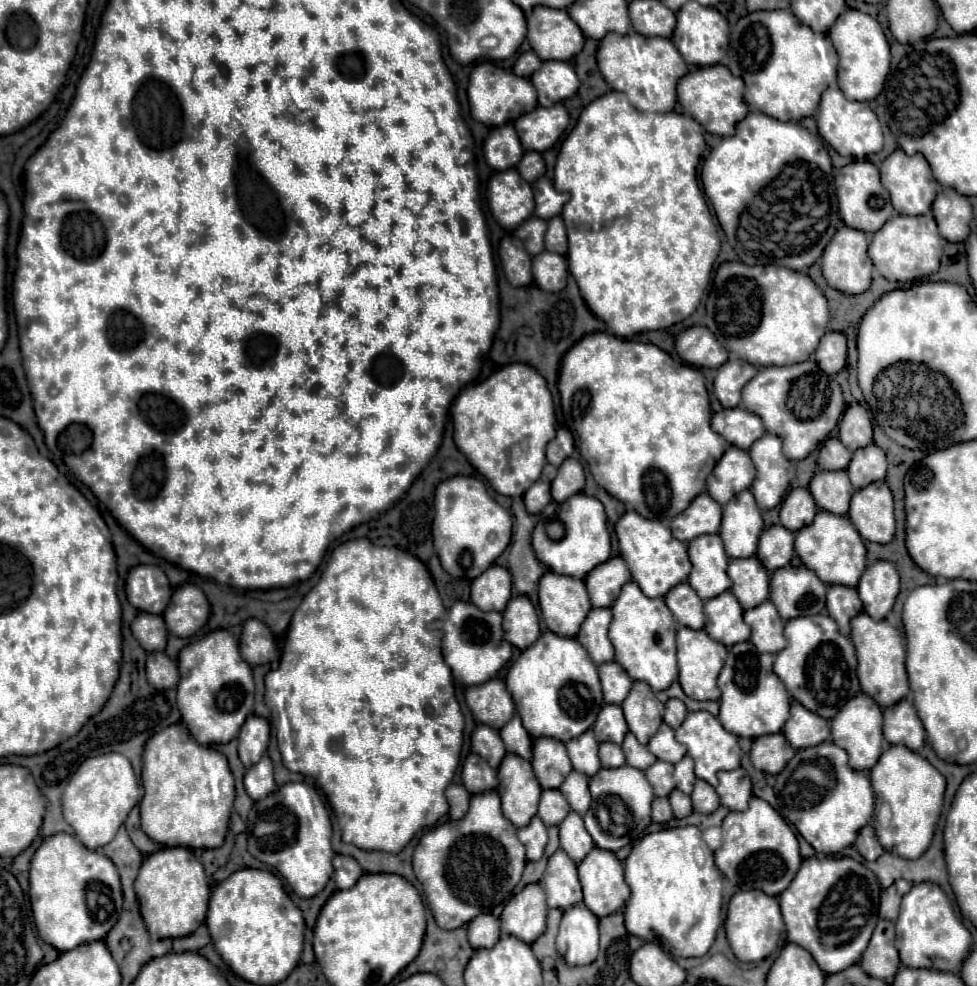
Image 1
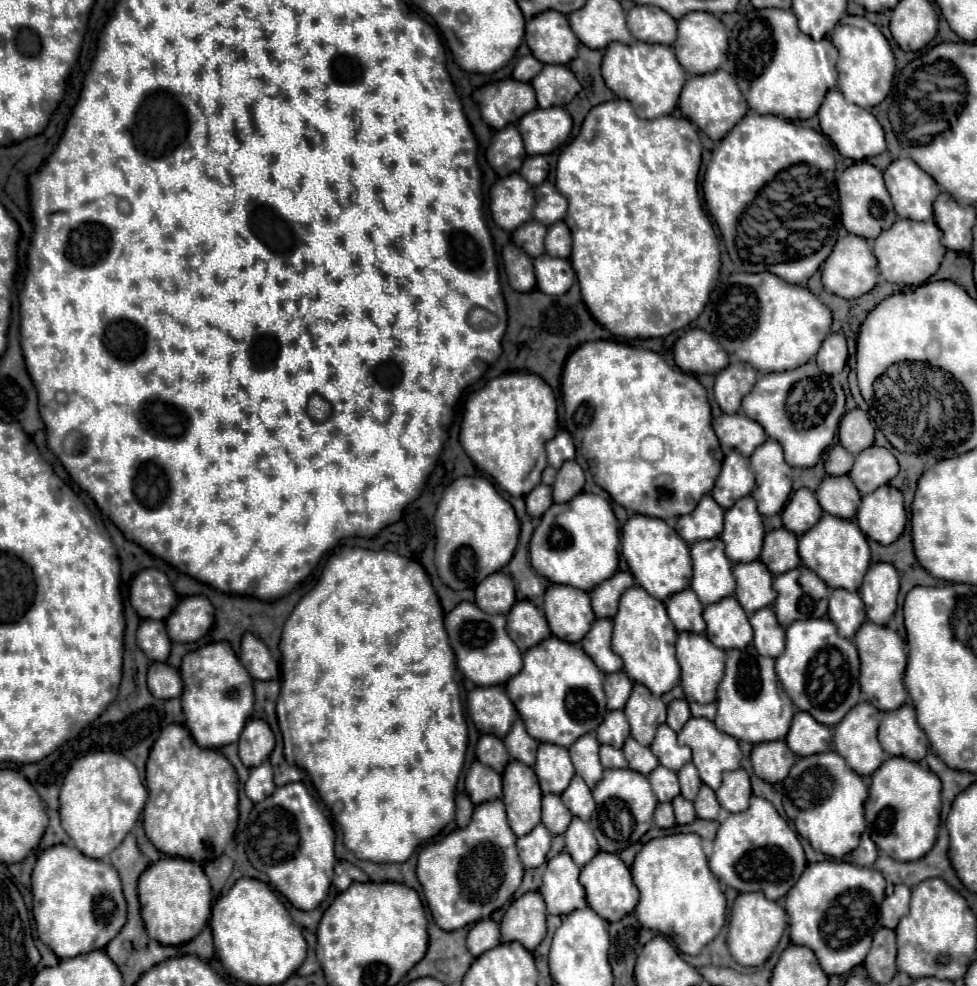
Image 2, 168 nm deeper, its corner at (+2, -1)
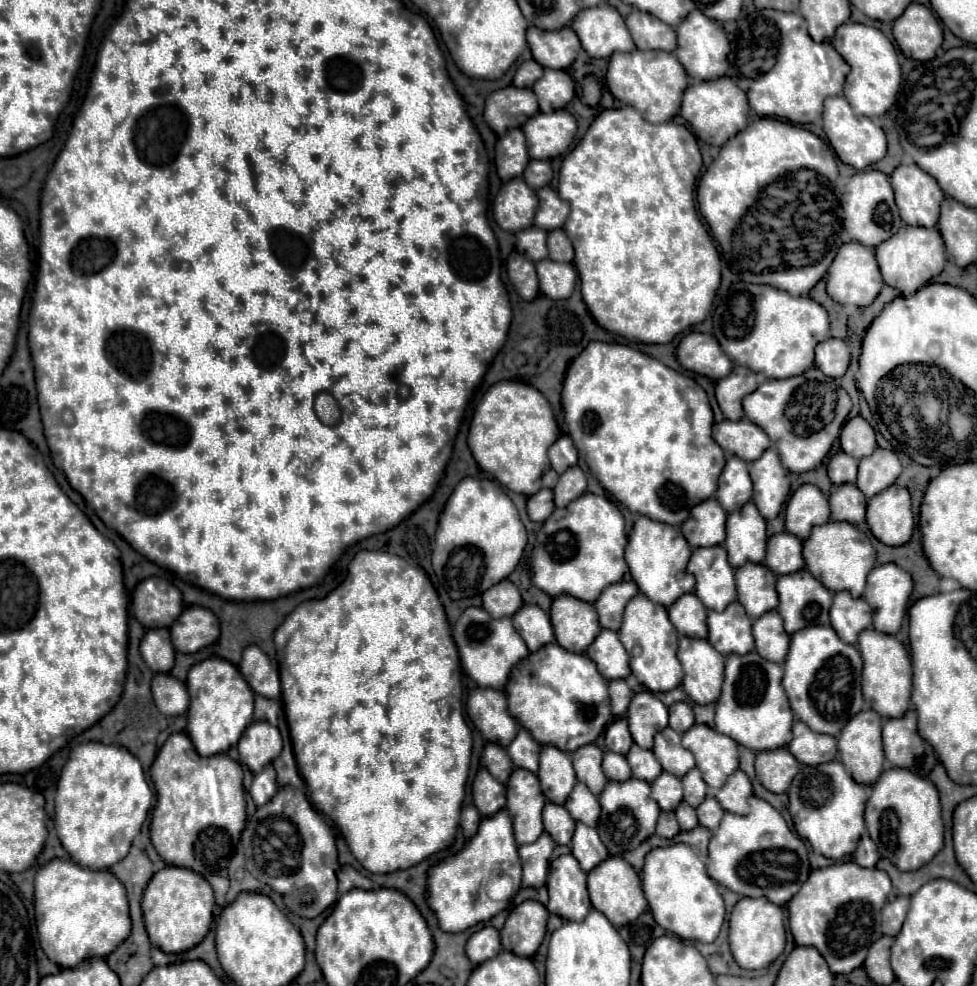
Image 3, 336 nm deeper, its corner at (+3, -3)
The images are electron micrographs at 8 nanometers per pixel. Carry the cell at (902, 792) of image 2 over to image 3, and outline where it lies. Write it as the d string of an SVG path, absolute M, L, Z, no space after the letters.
M889 768L881 774L867 800L865 822L879 854L903 872L919 870L943 848L945 824L941 818L939 792L931 780L919 778L909 770Z

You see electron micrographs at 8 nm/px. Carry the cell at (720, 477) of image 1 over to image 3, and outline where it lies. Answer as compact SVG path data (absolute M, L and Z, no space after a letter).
M729 456L723 474L719 476L717 502L723 506L725 512L735 512L751 500L751 494L753 494L753 486L751 486L747 462Z

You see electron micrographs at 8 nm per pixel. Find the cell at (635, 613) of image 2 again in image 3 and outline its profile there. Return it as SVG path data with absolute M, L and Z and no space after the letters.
M637 594L623 614L619 640L631 654L633 676L651 692L667 692L681 684L683 668L677 660L677 630L667 616L667 608L651 602L647 596Z

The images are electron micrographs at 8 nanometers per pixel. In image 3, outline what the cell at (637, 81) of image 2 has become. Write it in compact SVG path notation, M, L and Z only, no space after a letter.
M633 50L627 54L613 54L607 68L607 86L611 94L635 110L653 124L669 122L681 108L681 98L685 88L689 86L687 74L673 52L643 52Z

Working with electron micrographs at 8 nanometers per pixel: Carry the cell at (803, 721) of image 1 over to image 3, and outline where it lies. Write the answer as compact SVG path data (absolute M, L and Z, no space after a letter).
M805 722L793 724L793 740L789 744L791 754L805 766L817 766L837 758L837 738L829 734L813 732Z

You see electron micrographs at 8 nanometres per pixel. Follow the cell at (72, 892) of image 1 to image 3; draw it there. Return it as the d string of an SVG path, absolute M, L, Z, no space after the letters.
M61 858L37 870L35 920L43 952L61 968L75 968L89 958L107 958L131 932L123 884L109 870L87 870Z

